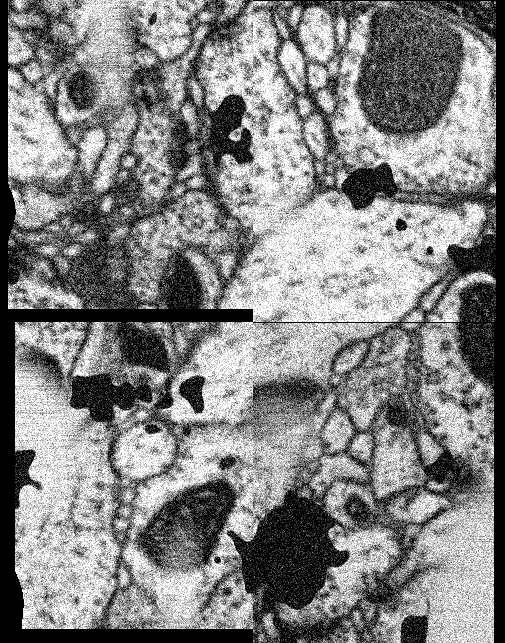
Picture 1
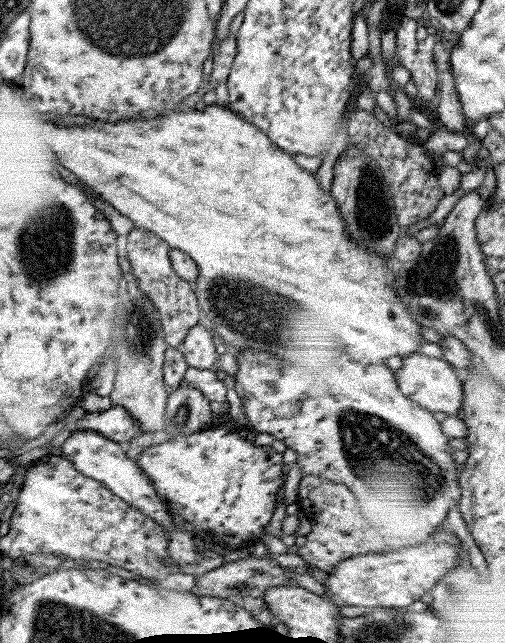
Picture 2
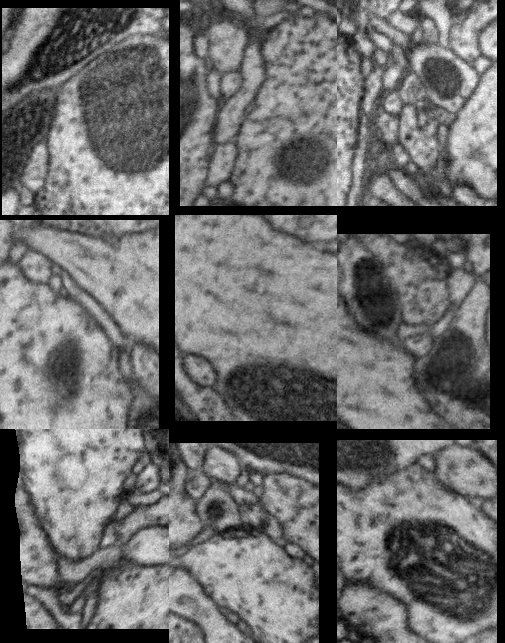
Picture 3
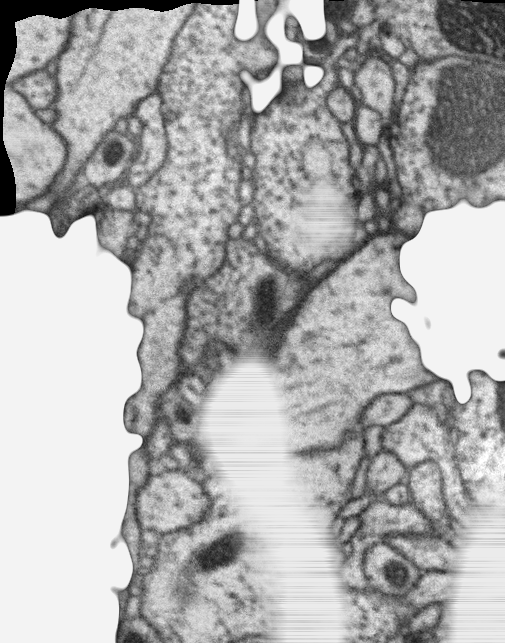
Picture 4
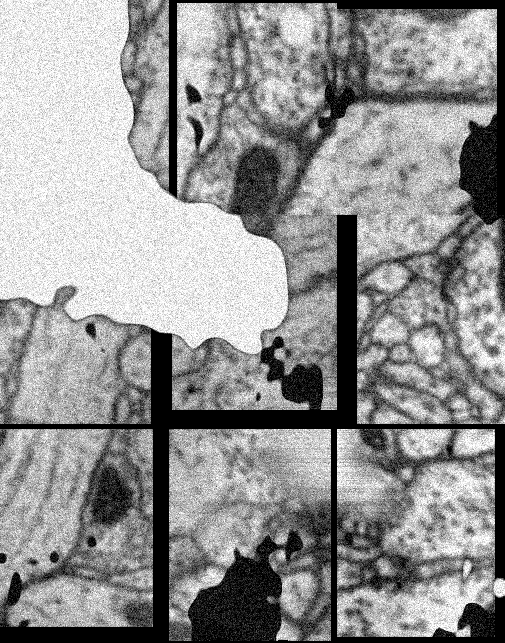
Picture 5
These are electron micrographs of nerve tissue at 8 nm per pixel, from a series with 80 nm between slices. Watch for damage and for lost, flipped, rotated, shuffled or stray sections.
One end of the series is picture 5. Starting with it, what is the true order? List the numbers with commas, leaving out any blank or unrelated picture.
5, 4, 1, 2, 3

